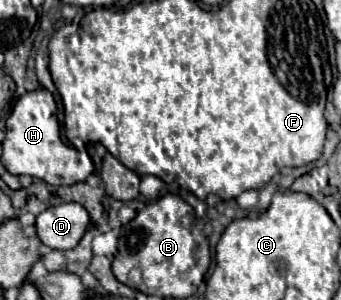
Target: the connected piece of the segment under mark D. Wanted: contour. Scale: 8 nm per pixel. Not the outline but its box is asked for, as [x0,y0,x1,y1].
[36,202,90,250]

